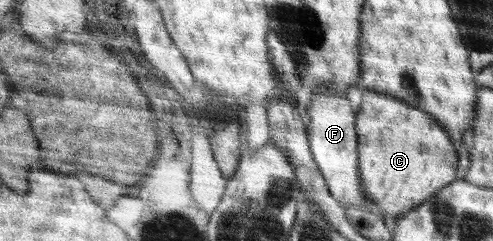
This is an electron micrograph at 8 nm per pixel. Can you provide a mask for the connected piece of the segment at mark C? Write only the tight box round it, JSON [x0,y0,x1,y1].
[358,90,459,219]

